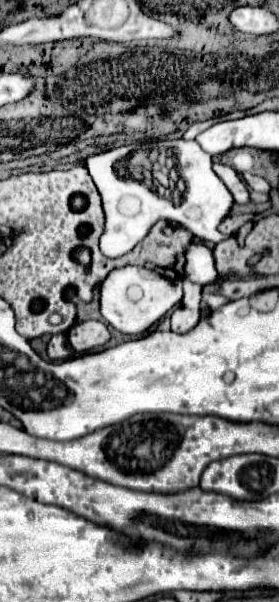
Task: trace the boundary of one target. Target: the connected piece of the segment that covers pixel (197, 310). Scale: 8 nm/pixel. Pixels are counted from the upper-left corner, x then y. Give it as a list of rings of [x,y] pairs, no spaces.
[[[185,280],[183,292],[181,304],[177,304],[171,312],[171,330],[179,334],[195,328],[201,316],[201,286]]]

